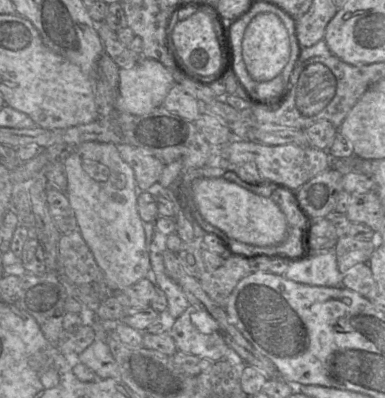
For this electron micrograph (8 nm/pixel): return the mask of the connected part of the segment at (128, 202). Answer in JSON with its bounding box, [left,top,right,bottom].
[63,141,154,292]

